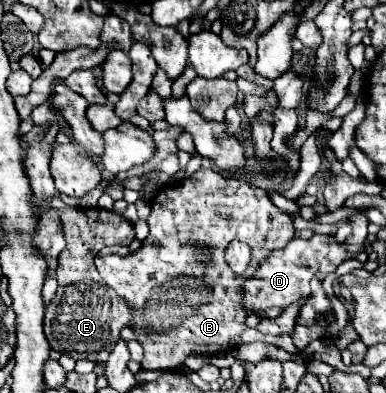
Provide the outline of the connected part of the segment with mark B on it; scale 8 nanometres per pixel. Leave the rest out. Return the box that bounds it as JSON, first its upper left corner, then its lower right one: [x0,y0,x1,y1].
[94,170,294,370]

